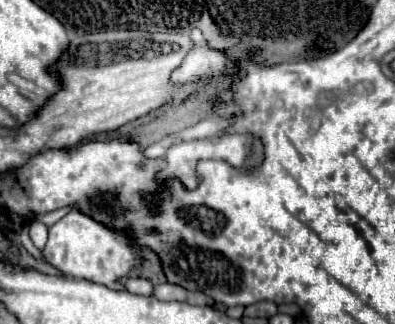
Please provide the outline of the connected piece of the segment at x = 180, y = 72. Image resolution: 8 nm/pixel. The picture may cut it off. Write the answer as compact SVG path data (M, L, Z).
M195 29L191 33L193 41L197 43L197 47L187 55L185 63L173 73L173 81L183 85L195 79L211 79L211 77L219 77L229 65L231 69L235 69L235 65L225 59L225 55L221 51L213 51L211 47L207 47L203 35L199 29Z

